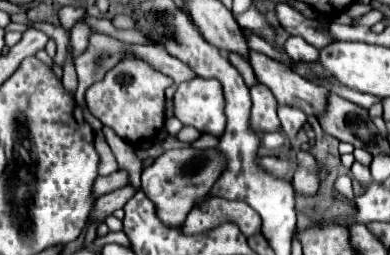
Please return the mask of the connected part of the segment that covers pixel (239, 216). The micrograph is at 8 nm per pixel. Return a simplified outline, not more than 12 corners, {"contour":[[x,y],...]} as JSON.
{"contour":[[209,198],[181,232],[195,236],[235,222],[247,238],[261,218],[245,202]]}

